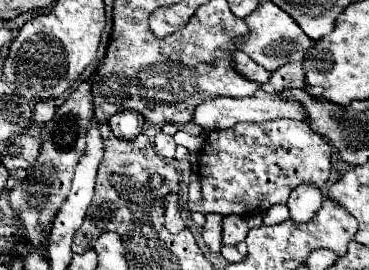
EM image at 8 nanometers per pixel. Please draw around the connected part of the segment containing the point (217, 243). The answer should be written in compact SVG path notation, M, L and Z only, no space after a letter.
M207 213L207 221L203 225L203 241L213 253L219 253L223 247L223 215Z

